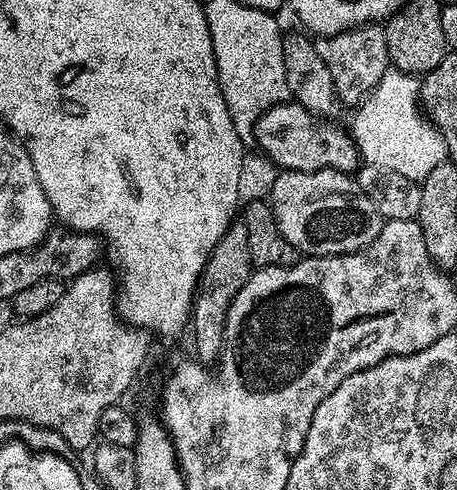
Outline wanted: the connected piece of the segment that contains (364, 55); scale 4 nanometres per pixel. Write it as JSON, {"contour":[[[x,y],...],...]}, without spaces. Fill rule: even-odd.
{"contour":[[[367,23],[338,35],[327,35],[316,40],[319,56],[327,65],[334,81],[334,93],[342,104],[360,105],[379,85],[391,64],[387,53],[387,37],[384,26]]]}

